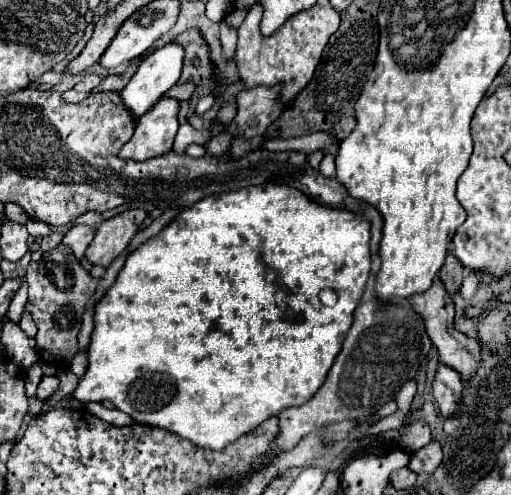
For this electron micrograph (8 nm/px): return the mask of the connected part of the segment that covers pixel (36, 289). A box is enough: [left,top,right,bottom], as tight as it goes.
[26,243,100,369]

